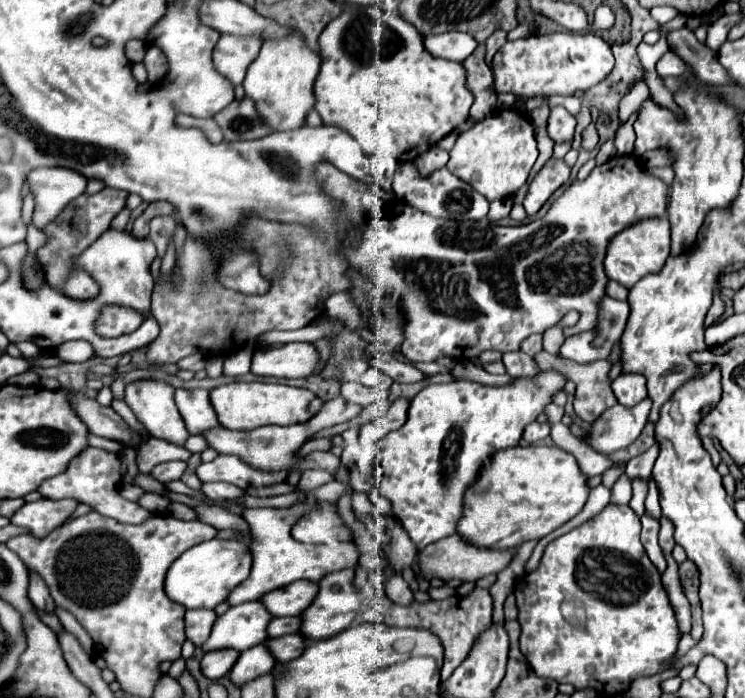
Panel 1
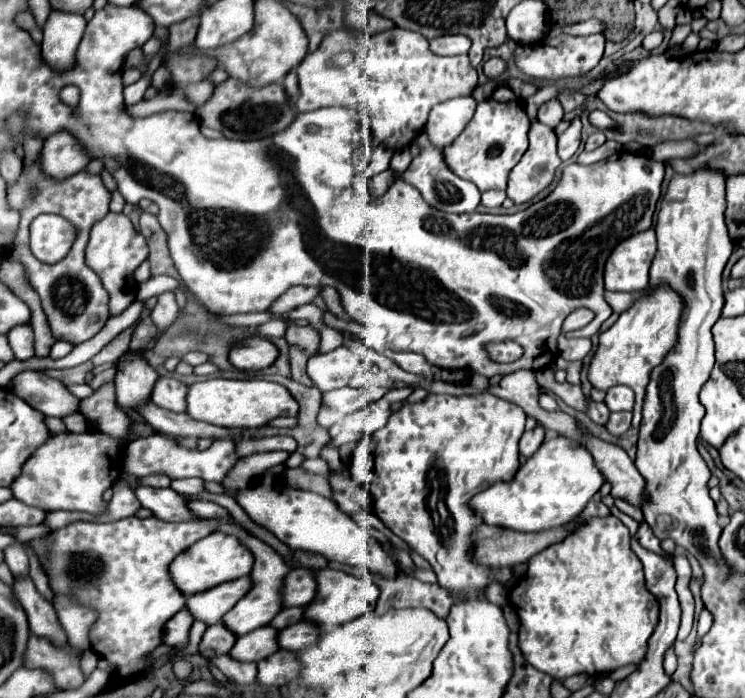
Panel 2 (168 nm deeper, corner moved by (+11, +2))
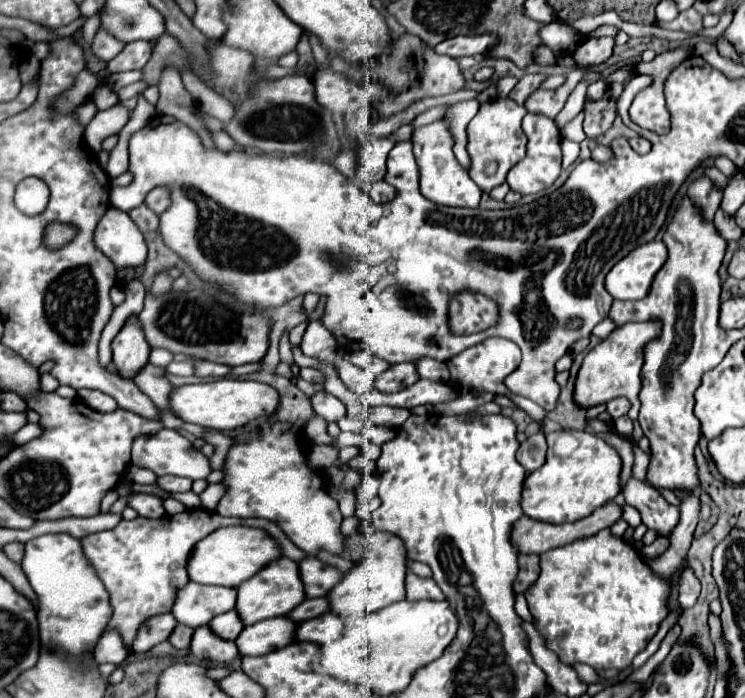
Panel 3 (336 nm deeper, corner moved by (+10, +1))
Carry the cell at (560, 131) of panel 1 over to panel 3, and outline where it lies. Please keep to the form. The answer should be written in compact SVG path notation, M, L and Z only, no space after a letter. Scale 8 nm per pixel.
M575 68L575 72L571 74L571 78L567 80L567 86L561 86L559 90L543 90L543 88L535 90L535 92L525 100L527 112L545 114L545 116L549 116L549 118L555 118L555 116L561 112L561 108L563 108L567 96L571 94L571 90L575 88L575 84L583 78L583 74L585 74L585 72L583 72L581 68Z

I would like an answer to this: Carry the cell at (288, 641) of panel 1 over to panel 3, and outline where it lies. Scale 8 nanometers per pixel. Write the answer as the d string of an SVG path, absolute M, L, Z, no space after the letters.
M325 612L321 614L321 618L313 618L309 622L301 622L301 626L297 628L297 640L301 642L315 642L315 644L329 644L335 642L341 632L343 632L343 618L339 614L331 614Z

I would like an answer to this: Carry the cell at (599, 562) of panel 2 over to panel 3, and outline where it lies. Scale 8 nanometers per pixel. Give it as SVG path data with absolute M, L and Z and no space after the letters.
M607 528L591 538L581 538L541 554L541 574L537 582L529 586L525 598L537 630L543 634L547 646L557 652L561 662L569 666L575 662L585 662L603 670L629 668L633 658L657 634L659 624L669 614L669 584L645 564L631 544L623 538L615 538Z

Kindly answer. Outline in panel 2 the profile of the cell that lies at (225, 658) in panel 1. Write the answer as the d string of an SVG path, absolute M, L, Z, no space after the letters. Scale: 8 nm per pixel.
M220 623L210 625L200 641L200 655L210 661L212 657L230 653L230 649L234 647L234 641L236 641L236 637L224 625L220 625Z

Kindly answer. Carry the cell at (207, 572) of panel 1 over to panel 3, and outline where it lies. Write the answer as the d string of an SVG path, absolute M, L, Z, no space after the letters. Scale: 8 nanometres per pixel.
M229 526L211 532L203 538L189 560L189 578L197 584L215 584L225 588L239 588L249 576L257 574L265 564L281 558L281 548L275 538L271 538L265 530L249 528L249 526Z

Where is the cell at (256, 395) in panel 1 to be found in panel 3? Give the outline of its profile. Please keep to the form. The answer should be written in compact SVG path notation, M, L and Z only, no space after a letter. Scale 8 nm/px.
M215 380L205 384L191 384L191 386L179 386L169 396L169 408L175 412L177 418L183 422L201 424L205 428L215 430L235 430L251 422L253 418L273 414L279 404L279 394L267 384L261 382L247 382L247 380Z

